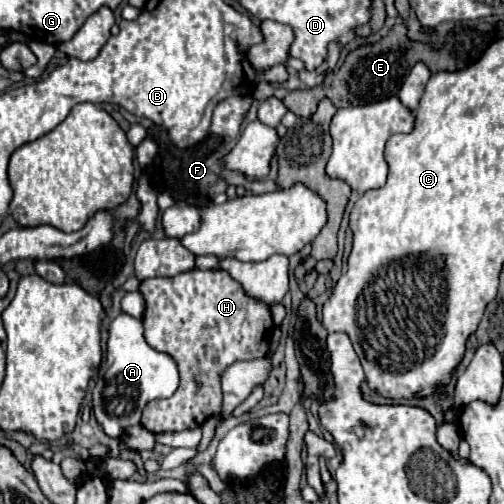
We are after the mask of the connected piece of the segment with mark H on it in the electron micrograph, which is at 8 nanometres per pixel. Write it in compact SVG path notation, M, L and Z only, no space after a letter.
M188 270L172 278L148 278L140 284L146 310L142 316L146 342L170 354L180 370L180 386L170 398L148 402L142 426L150 432L198 428L222 408L220 374L238 360L264 358L270 348L270 308L250 298L224 270Z

